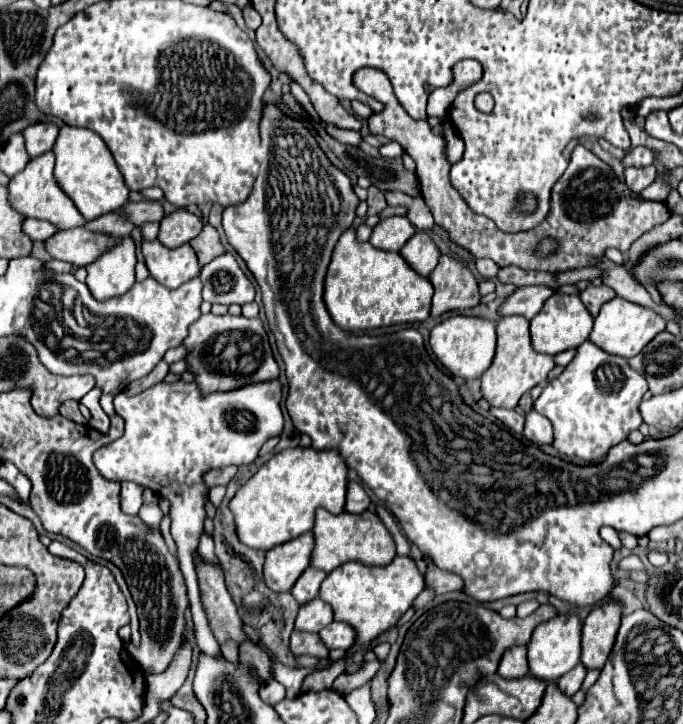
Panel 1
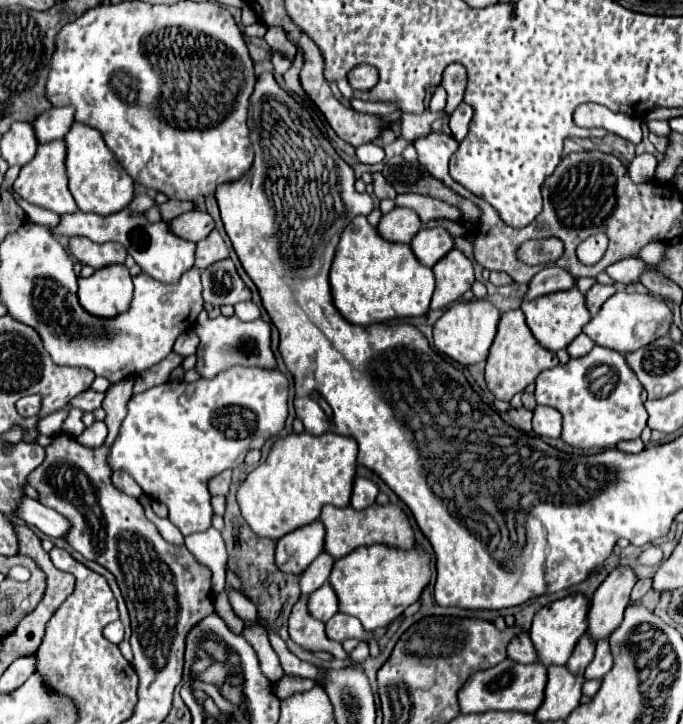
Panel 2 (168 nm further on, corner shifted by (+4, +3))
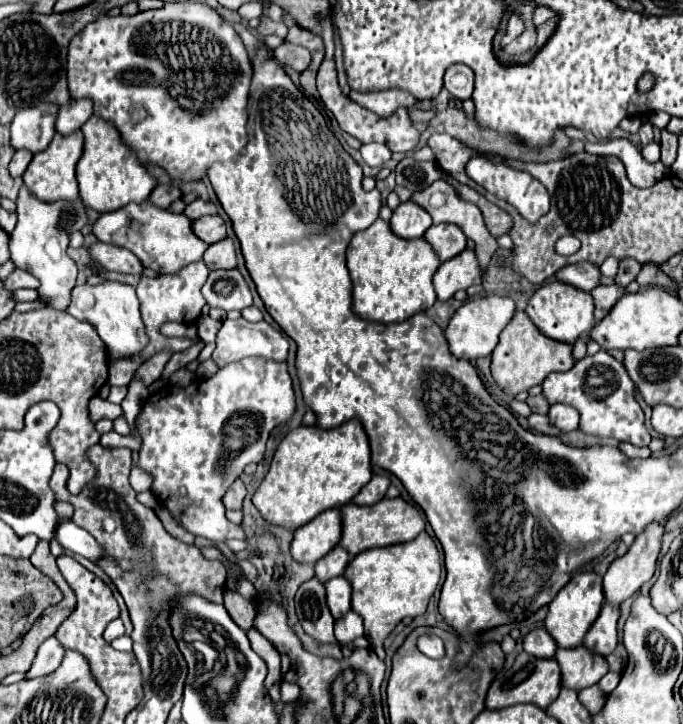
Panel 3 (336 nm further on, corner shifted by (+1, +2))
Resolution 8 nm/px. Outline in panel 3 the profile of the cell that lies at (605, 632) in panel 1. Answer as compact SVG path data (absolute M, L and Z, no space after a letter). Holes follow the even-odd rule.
M648 526L648 530L634 540L628 552L610 564L604 576L604 598L608 604L620 606L654 576L662 532L662 526Z

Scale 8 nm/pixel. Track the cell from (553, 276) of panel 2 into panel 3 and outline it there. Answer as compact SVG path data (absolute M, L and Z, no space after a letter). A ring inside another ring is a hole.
M580 262L580 264L564 266L554 276L558 282L564 282L564 284L570 284L570 286L590 292L600 280L600 270L596 266L588 266L588 262Z

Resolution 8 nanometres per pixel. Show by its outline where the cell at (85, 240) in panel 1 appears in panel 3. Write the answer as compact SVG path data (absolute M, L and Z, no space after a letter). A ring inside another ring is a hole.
M94 242L88 248L88 254L94 262L98 262L100 266L104 266L106 270L116 270L116 272L132 272L132 274L140 274L142 272L142 264L140 260L126 248L120 246L112 246L112 244L102 244L102 242Z

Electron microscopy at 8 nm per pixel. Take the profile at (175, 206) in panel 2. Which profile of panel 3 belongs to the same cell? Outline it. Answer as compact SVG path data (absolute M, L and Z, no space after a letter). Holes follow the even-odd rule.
M196 198L194 202L190 202L184 210L184 214L190 218L190 220L196 220L200 216L206 216L206 214L216 214L216 206L212 202L206 202L206 200L200 200Z

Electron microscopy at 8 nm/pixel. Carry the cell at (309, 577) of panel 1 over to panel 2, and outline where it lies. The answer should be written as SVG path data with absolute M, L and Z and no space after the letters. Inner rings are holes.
M321 553L321 555L307 567L307 571L303 573L303 577L301 577L301 593L311 595L315 589L319 589L323 583L327 583L329 573L331 573L331 569L333 569L333 563L335 563L335 559L333 559L329 553Z

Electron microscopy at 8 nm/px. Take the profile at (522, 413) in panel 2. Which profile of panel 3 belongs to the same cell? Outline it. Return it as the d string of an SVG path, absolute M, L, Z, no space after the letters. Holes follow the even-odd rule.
M530 414L528 416L528 426L532 428L532 430L536 430L536 432L542 432L542 434L548 434L548 436L558 436L560 432L548 422L548 418L546 416L542 416L542 414Z

